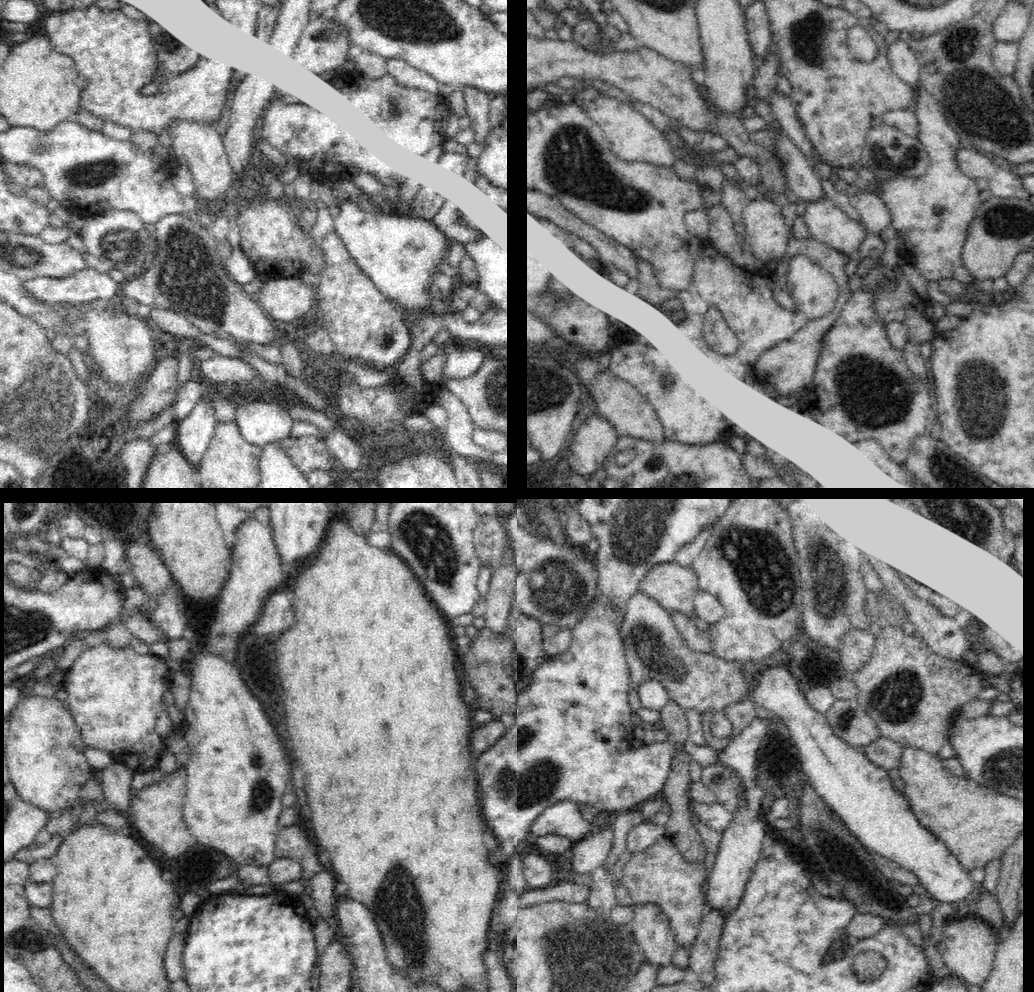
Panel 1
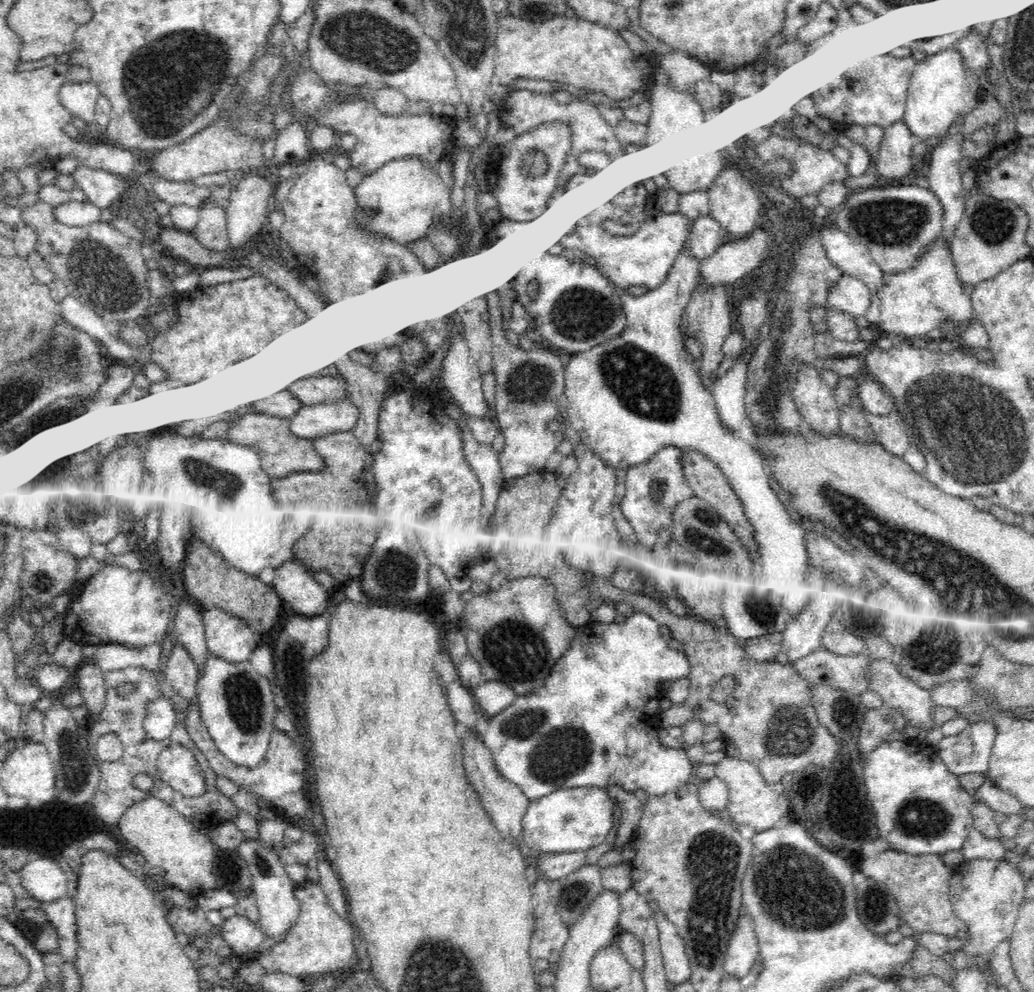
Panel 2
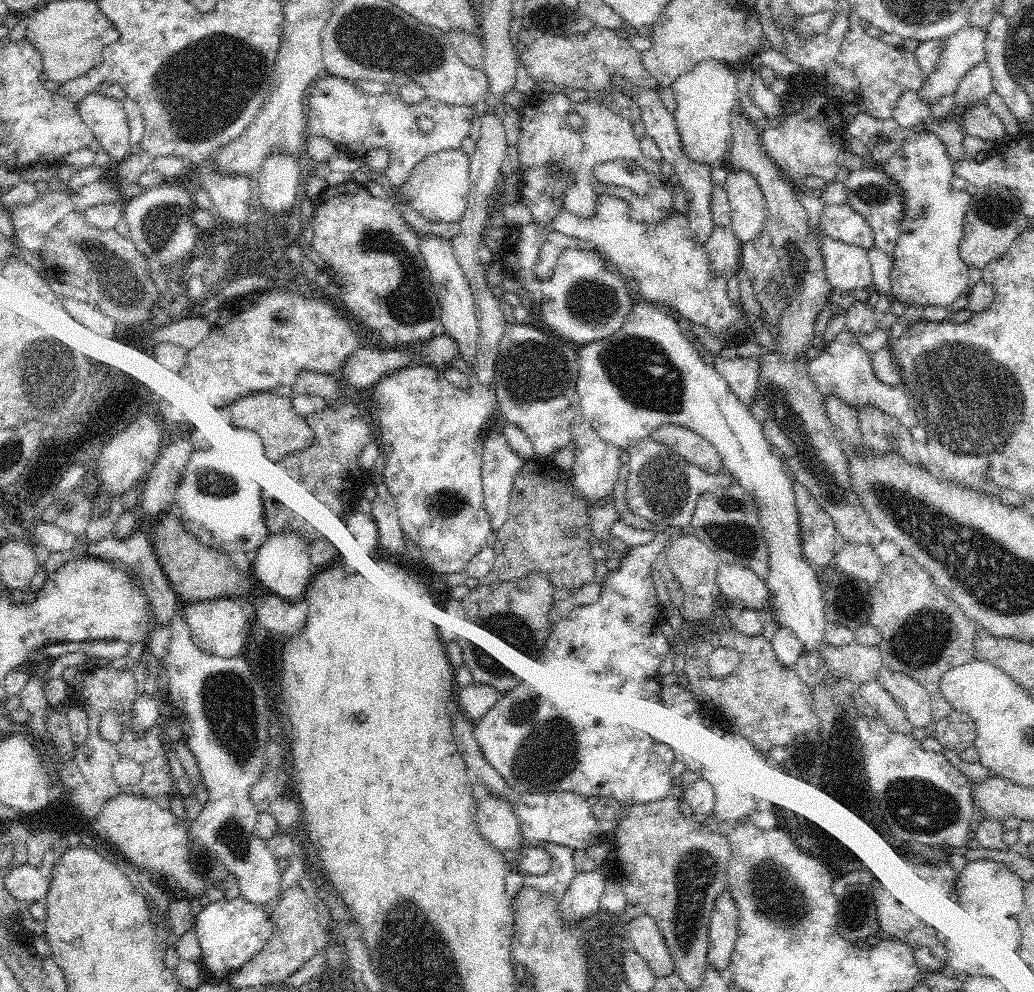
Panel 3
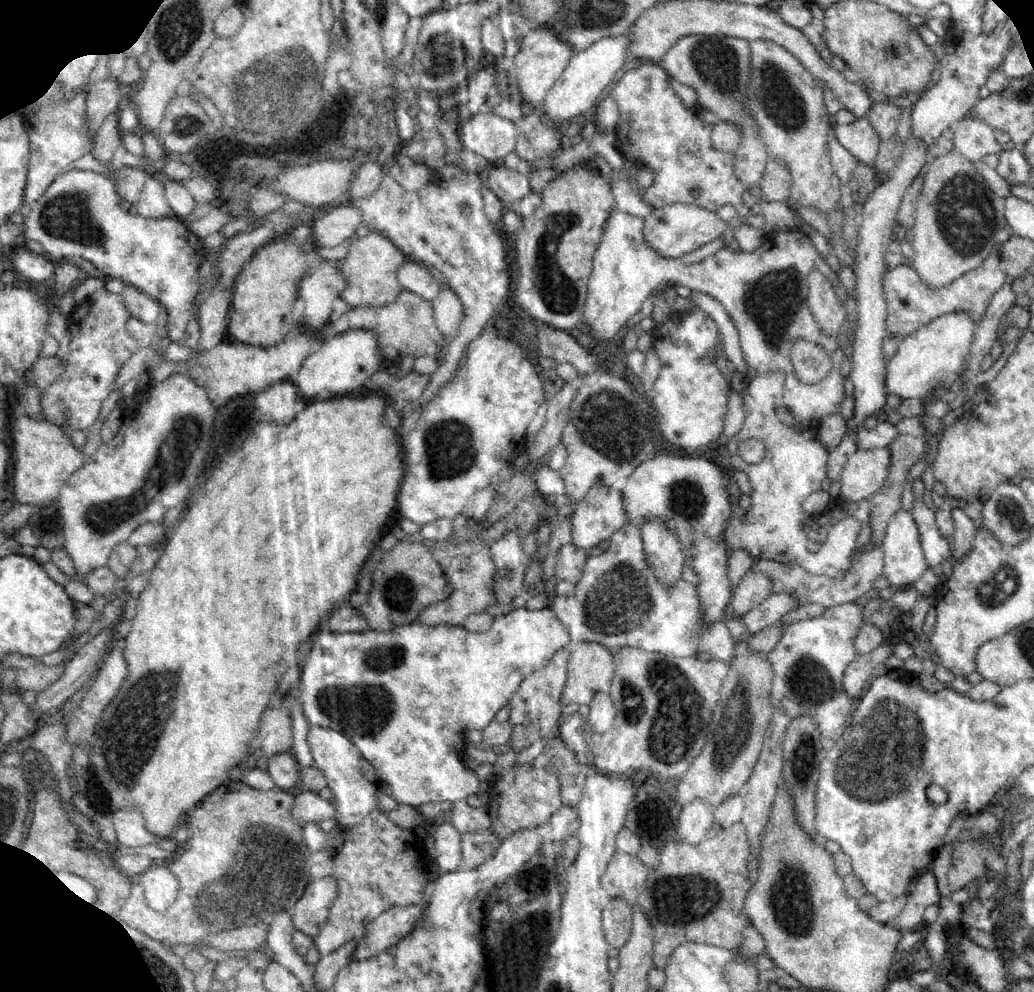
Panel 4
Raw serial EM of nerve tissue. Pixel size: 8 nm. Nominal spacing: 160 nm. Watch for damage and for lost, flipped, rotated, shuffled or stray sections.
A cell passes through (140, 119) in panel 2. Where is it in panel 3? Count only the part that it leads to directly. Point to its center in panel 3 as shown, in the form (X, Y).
(201, 78)

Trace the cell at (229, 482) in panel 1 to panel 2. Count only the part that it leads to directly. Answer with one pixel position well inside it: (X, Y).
(283, 454)

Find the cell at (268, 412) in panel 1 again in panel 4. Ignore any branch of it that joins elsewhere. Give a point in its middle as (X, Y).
(412, 276)

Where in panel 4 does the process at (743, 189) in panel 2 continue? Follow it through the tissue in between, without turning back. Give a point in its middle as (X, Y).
(863, 476)

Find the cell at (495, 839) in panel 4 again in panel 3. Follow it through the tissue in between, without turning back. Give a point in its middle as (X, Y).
(734, 802)

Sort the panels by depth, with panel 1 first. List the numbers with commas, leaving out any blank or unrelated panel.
1, 4, 3, 2

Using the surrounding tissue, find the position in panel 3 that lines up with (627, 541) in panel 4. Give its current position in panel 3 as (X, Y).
(629, 445)

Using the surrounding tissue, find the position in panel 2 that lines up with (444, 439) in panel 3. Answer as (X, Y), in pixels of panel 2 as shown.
(438, 461)

